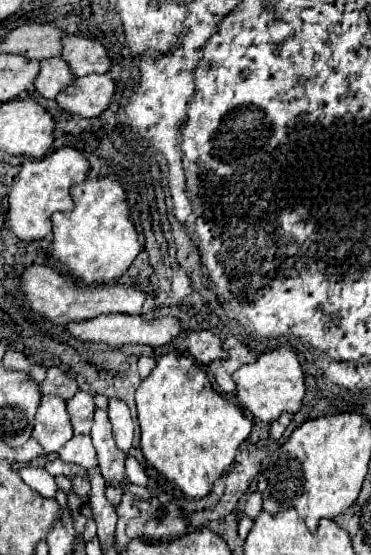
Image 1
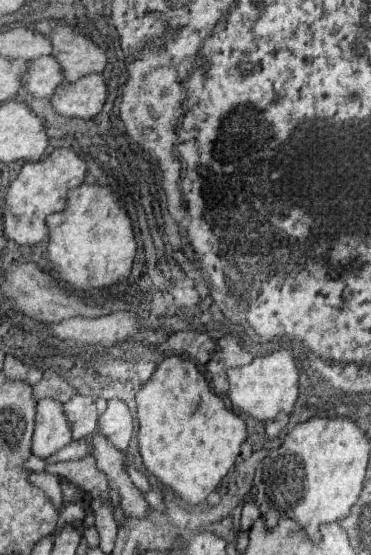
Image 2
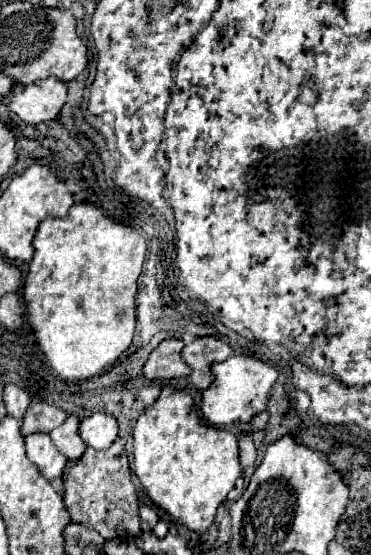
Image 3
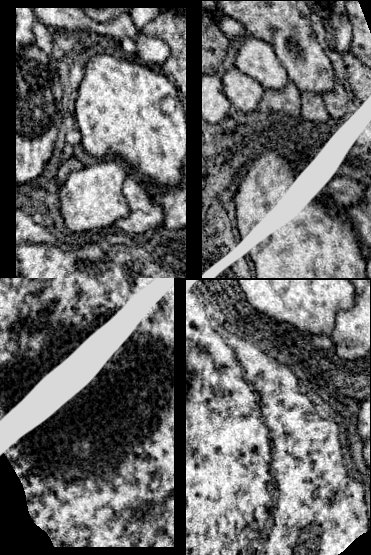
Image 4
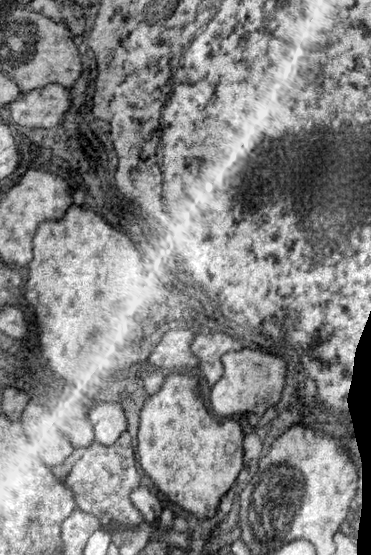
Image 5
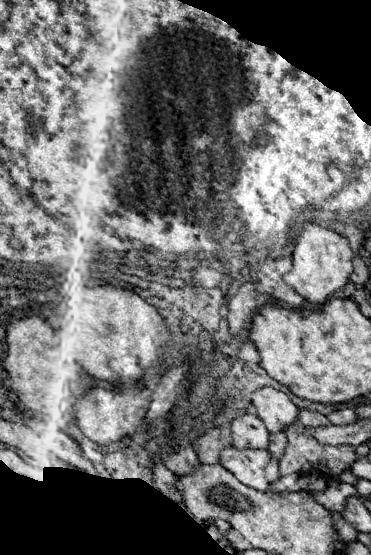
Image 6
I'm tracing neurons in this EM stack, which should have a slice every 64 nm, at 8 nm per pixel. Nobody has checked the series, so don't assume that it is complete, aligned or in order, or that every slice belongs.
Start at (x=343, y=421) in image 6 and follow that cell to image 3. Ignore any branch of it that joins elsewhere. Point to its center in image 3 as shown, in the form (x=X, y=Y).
(x=149, y=518)

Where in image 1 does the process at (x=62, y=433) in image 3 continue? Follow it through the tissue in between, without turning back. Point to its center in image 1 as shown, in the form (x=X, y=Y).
(x=80, y=408)

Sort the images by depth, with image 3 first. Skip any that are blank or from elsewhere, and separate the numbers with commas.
3, 5, 4, 6, 2, 1

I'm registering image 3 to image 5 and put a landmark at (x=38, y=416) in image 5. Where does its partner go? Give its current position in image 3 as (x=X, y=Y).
(x=39, y=407)

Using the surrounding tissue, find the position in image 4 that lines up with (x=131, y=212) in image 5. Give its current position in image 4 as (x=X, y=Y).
(x=267, y=339)

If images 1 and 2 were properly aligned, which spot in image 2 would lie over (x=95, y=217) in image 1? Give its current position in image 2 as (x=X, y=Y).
(x=95, y=217)

